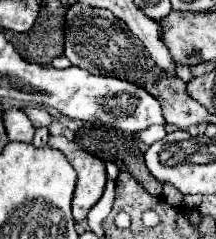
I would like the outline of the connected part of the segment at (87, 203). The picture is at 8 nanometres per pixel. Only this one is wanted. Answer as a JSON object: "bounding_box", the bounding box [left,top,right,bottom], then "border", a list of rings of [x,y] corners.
{"bounding_box":[49,136,107,222],"border":[[[51,136],[49,144],[55,150],[61,150],[77,172],[77,184],[73,194],[73,218],[79,222],[87,218],[87,212],[91,210],[91,206],[97,204],[97,200],[105,190],[105,180],[107,180],[105,162],[81,150],[75,142],[63,136]]]}

